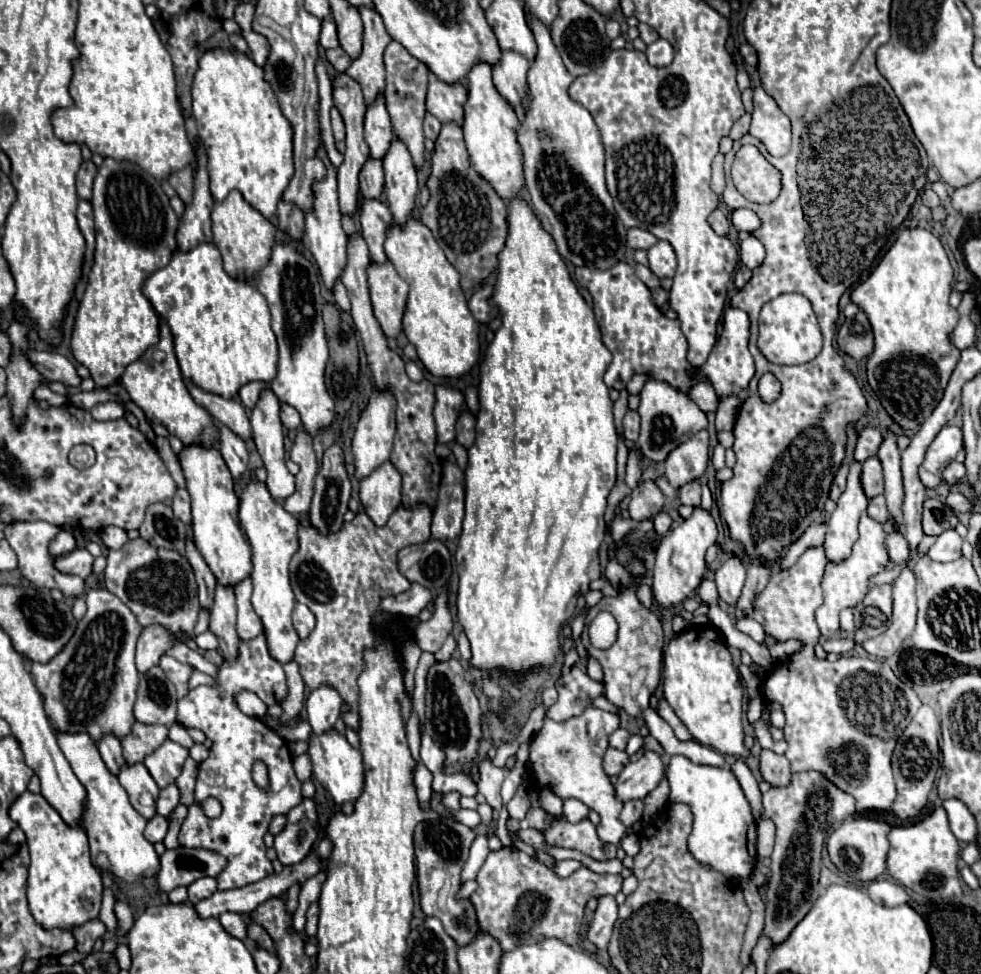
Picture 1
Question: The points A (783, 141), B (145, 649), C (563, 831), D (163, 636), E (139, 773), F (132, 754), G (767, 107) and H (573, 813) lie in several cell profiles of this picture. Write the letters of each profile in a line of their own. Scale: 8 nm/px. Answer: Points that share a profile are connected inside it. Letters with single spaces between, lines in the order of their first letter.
A G
B D
C
E
F
H

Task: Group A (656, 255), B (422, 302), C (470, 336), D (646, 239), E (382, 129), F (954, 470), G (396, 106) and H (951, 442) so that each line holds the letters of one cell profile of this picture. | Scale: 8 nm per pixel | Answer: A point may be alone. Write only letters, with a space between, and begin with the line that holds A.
A
B C
D
E
F
G
H

